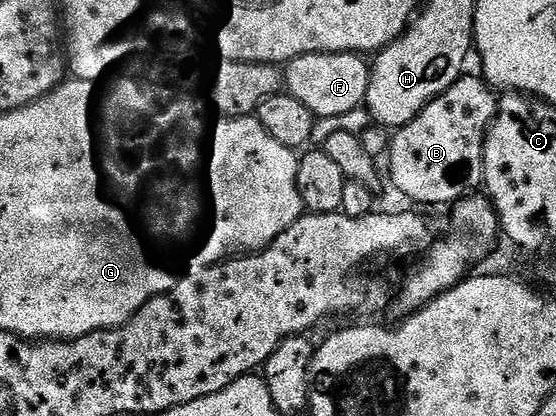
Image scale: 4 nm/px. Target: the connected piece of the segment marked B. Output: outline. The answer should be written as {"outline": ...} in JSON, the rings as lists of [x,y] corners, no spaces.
{"outline":[[[463,75],[454,85],[447,87],[447,91],[443,91],[443,95],[435,98],[414,121],[407,123],[392,134],[393,142],[389,145],[389,177],[393,180],[394,187],[403,196],[410,197],[411,200],[418,201],[421,205],[446,205],[446,207],[449,207],[470,195],[476,194],[485,184],[485,136],[488,135],[493,120],[496,119],[499,112],[499,97],[480,76],[477,76],[478,78],[469,76]]]}

